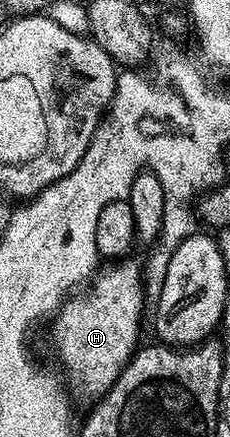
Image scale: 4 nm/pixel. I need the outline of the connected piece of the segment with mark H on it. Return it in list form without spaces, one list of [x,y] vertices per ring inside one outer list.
[[[127,256],[112,261],[107,267],[104,265],[90,279],[89,285],[72,294],[50,319],[55,354],[67,369],[69,382],[71,377],[70,385],[75,385],[83,394],[106,394],[140,349],[139,333],[143,330],[145,305],[144,267],[133,259]]]

